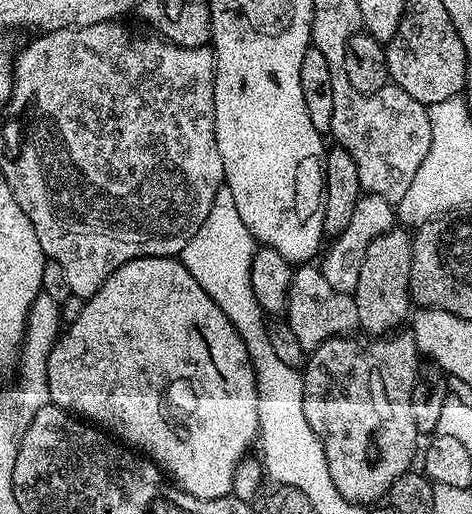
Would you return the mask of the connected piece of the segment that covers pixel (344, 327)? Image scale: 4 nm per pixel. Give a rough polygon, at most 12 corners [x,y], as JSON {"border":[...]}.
{"border":[[294,269],[285,319],[307,352],[359,326],[352,295]]}

